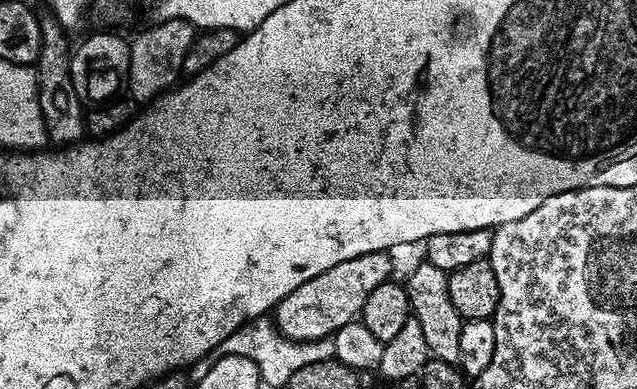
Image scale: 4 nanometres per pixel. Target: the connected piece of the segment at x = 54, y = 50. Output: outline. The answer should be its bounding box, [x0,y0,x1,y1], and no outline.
[34,16,86,148]

